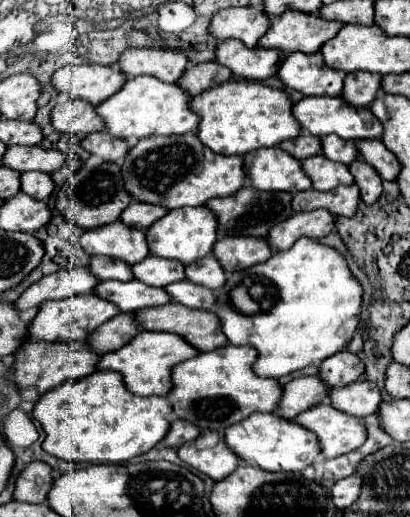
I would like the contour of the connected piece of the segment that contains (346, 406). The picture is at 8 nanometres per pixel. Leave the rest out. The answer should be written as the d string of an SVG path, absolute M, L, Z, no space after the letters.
M354 381L346 387L334 387L328 391L330 405L342 413L348 413L352 417L368 417L378 411L380 405L380 389L374 387L370 381Z

